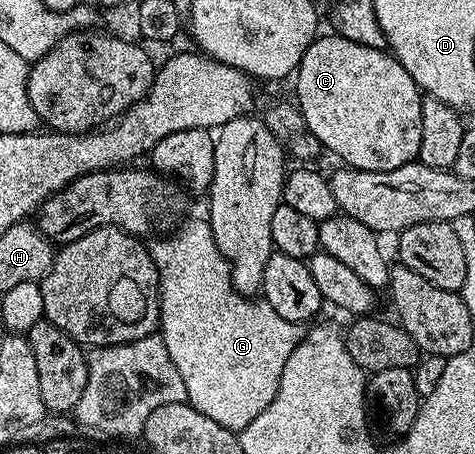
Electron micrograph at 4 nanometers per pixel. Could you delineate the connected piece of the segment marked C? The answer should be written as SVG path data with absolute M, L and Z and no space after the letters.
M338 36L323 37L316 37L311 43L293 78L299 111L303 113L309 132L317 136L320 147L324 151L332 150L343 161L340 163L356 170L385 172L416 161L421 148L424 95L413 76L409 76L395 55L387 50L365 48L365 44L353 44L353 40Z

